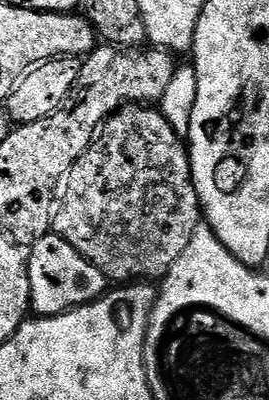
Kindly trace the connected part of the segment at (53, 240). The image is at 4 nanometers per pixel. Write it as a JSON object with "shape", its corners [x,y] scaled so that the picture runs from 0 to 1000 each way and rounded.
{"shape":[[[193,580],[167,585],[104,628],[108,698],[115,700],[115,740],[108,763],[126,788],[156,795],[201,795],[245,785],[297,765],[338,760],[394,733],[398,700],[353,660],[338,660],[249,600],[234,600]]]}

